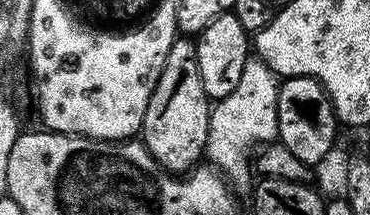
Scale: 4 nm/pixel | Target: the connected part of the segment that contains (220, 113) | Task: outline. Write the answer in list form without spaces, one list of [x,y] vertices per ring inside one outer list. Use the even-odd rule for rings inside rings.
[[[252,56],[244,64],[244,72],[236,83],[236,92],[213,103],[205,157],[208,162],[210,158],[209,165],[235,187],[242,186],[249,180],[256,151],[273,143],[278,137],[279,85],[280,78],[274,73],[274,69],[261,58]]]

